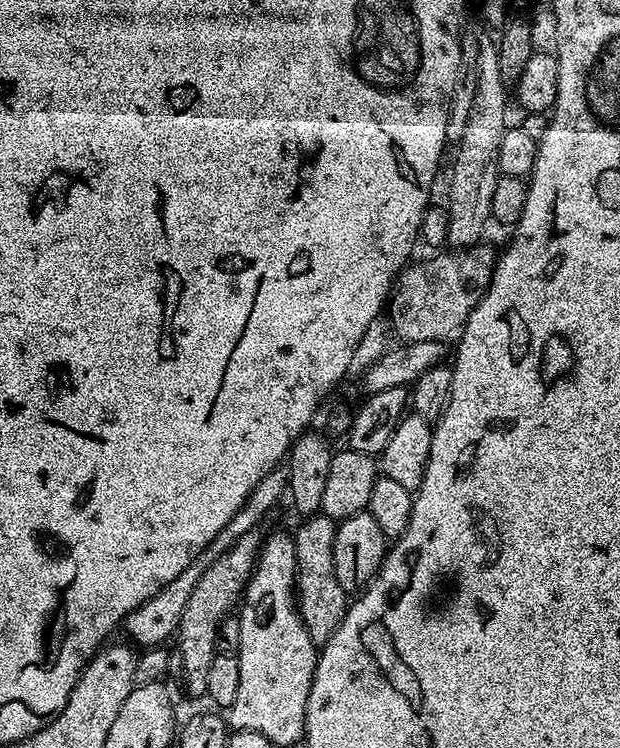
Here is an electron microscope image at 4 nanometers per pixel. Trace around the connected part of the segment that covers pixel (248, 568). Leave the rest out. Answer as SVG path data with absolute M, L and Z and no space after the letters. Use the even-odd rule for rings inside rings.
M253 530L242 534L225 552L217 555L207 565L194 590L191 591L185 609L182 610L174 643L180 647L179 675L184 676L184 688L192 696L207 697L206 681L210 662L214 662L218 651L220 621L237 607L238 601L243 597L244 587L248 585L248 580L252 576L252 570L256 567L256 558L260 555L262 543L261 533L258 533L259 531Z

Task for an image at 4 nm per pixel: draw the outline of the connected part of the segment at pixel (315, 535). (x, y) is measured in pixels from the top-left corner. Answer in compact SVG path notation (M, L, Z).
M323 514L307 517L294 532L296 542L296 606L312 639L323 642L332 637L348 611L349 597L334 574L334 534L337 521Z

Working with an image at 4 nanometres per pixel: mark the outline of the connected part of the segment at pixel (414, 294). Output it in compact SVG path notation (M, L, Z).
M488 242L467 250L447 251L429 260L417 259L401 271L390 297L392 328L397 341L405 344L431 340L444 342L447 336L455 337L468 321L474 306L484 297L485 290L492 285L498 252Z

